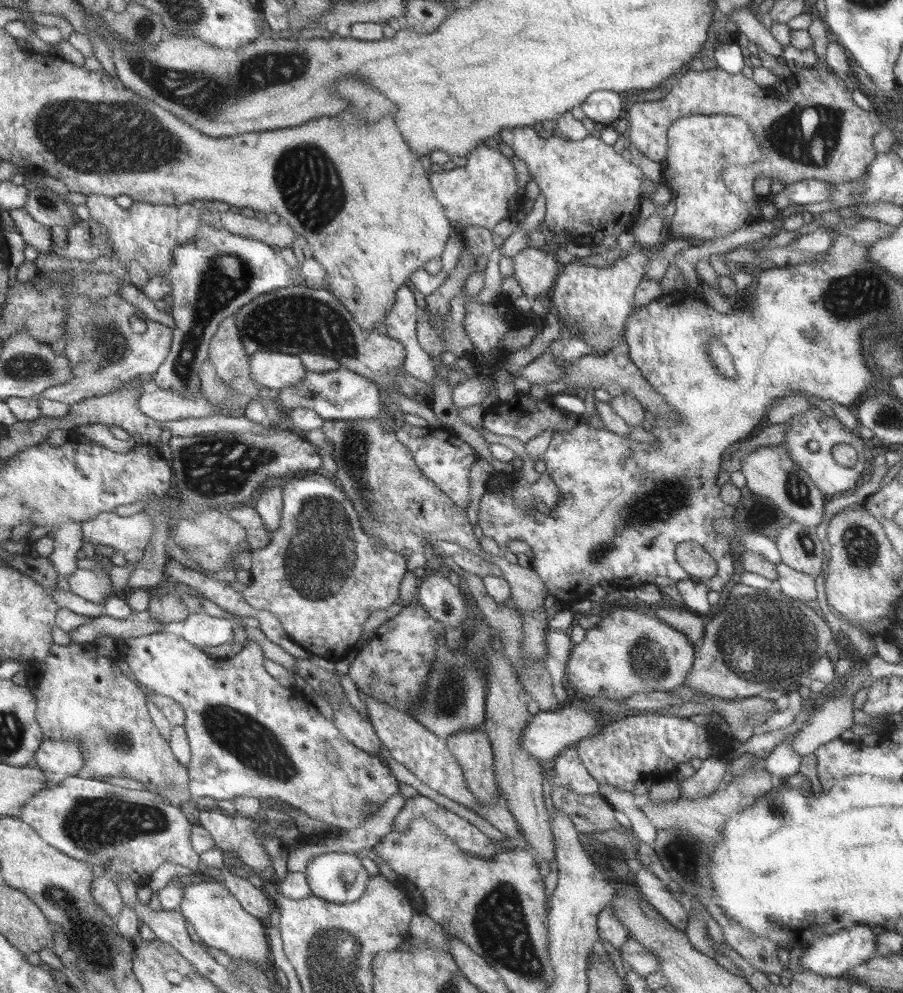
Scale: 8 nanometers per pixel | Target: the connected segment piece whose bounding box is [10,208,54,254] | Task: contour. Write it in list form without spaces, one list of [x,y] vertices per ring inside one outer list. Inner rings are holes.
[[[12,208],[10,214],[25,243],[36,248],[40,254],[49,254],[50,246],[54,246],[51,229],[36,222],[24,208]]]

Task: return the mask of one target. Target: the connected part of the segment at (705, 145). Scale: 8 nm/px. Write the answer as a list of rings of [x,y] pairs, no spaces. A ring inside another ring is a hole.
[[[730,114],[685,116],[671,123],[667,131],[670,149],[663,160],[661,180],[666,182],[676,202],[675,214],[670,219],[670,230],[675,236],[688,238],[690,242],[706,242],[754,222],[749,204],[731,192],[722,180],[725,167],[743,166],[763,158],[762,147],[752,138],[750,128],[743,117]]]

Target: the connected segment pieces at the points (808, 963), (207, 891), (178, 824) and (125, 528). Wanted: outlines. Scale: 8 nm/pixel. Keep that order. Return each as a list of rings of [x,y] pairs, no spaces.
[[[852,926],[834,932],[828,936],[822,936],[812,944],[806,944],[804,952],[800,956],[800,965],[806,971],[816,974],[840,977],[844,972],[868,962],[876,954],[876,930],[867,926]]]
[[[203,881],[186,885],[178,912],[192,924],[194,932],[204,944],[222,950],[230,958],[260,964],[271,954],[266,924],[258,917],[251,916],[223,883]]]
[[[70,776],[60,785],[52,789],[46,788],[40,791],[39,795],[33,796],[23,805],[22,813],[16,818],[29,824],[48,845],[58,849],[59,852],[84,861],[92,868],[103,866],[105,875],[112,879],[116,886],[121,875],[132,879],[138,885],[144,885],[152,872],[165,862],[186,866],[193,871],[197,871],[200,866],[198,854],[192,850],[192,844],[190,844],[192,824],[186,820],[181,810],[155,792],[128,790],[128,788],[112,786],[93,778]]]
[[[103,512],[82,522],[84,543],[103,544],[124,553],[130,564],[137,564],[154,532],[154,524],[144,512],[122,517]]]

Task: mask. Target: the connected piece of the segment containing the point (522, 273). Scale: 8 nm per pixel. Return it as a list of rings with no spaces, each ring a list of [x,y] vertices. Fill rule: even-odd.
[[[524,247],[513,258],[514,278],[520,283],[524,296],[530,300],[538,298],[538,294],[546,294],[552,288],[560,260],[549,248]]]

